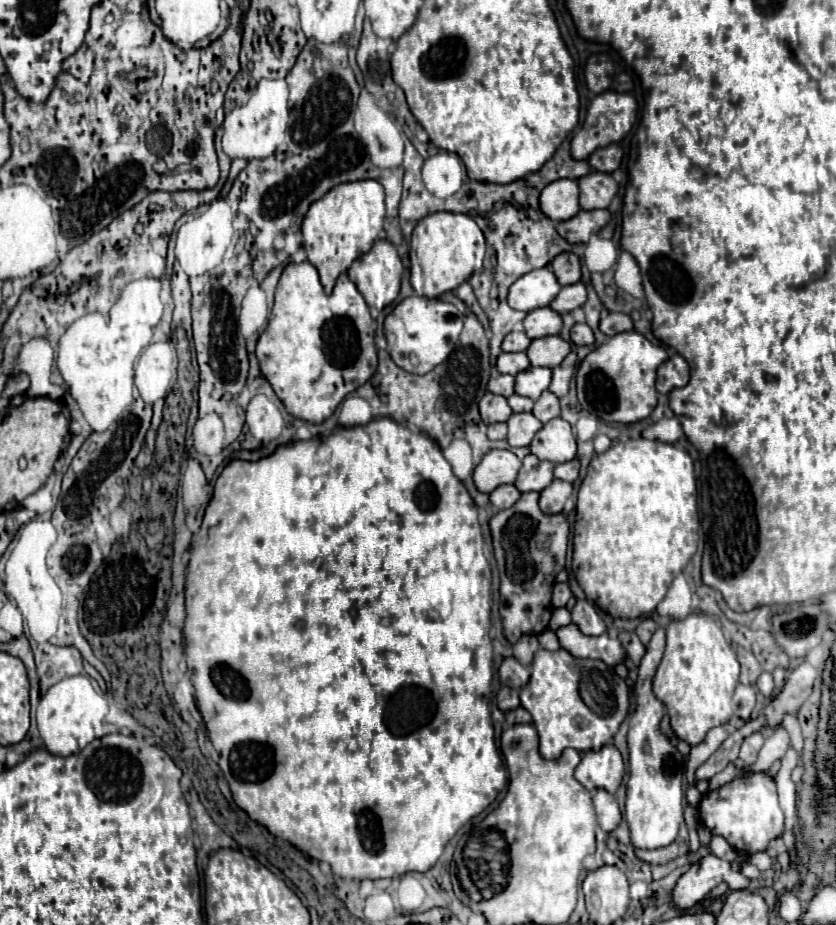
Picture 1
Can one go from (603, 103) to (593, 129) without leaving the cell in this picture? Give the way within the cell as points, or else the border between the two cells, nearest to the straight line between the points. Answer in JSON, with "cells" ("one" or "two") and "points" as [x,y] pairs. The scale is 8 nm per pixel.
{"cells":"one","points":[[593,119]]}

